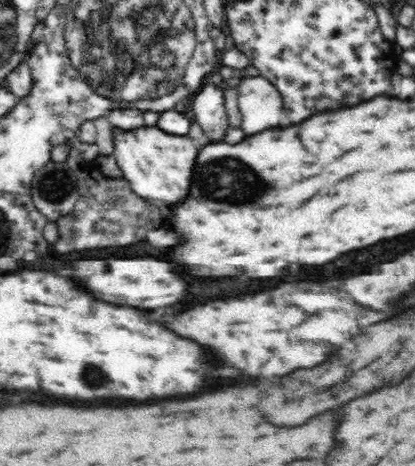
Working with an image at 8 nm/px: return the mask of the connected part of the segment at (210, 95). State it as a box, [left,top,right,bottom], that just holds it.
[193,82,228,142]

